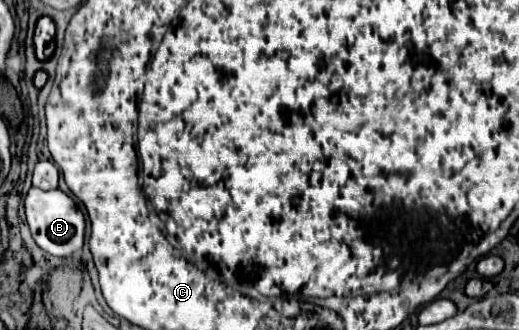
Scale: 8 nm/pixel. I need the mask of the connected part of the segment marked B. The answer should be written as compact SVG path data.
M31 187L29 195L25 199L25 215L27 215L27 223L31 227L33 239L43 251L65 259L65 257L71 257L73 253L83 249L85 217L77 209L75 201L69 195L65 195L61 189L41 191L41 189Z

